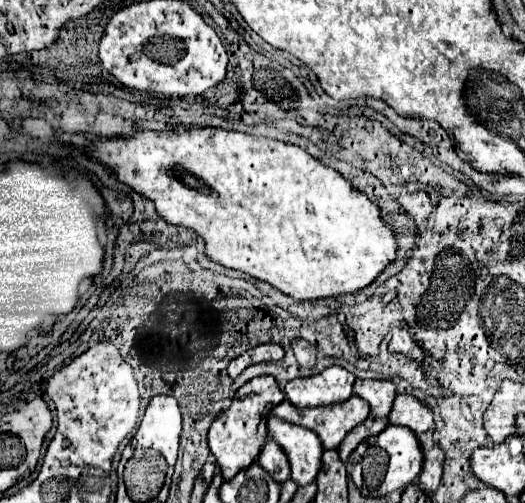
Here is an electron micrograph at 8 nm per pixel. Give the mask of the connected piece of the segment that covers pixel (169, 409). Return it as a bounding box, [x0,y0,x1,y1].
[136,395,182,463]

